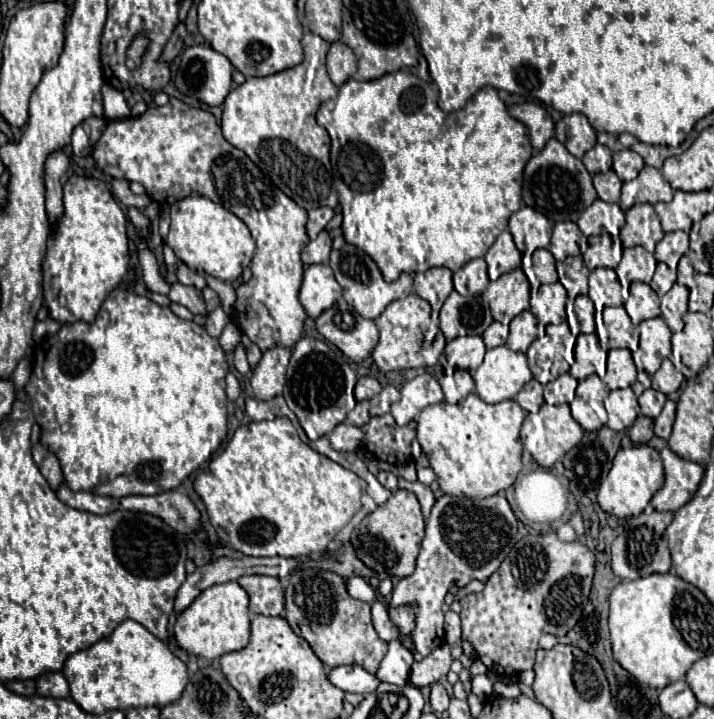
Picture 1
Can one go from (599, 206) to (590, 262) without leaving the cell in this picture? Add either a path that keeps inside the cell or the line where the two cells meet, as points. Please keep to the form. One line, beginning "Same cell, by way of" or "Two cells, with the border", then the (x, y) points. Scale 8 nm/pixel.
Two cells, with the border (584, 235), (587, 235), (587, 237), (589, 235), (601, 235), (603, 231), (607, 231), (611, 235), (615, 233), (615, 236)

